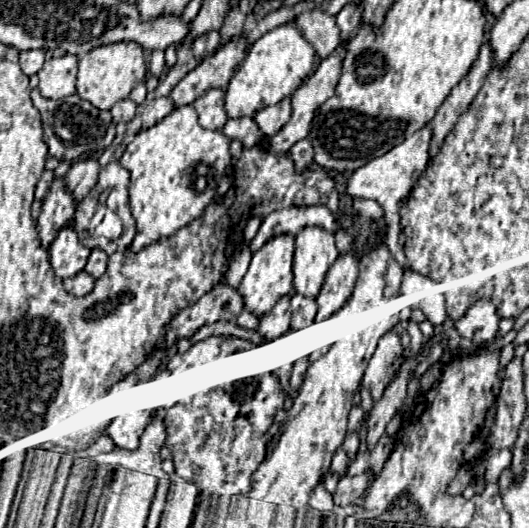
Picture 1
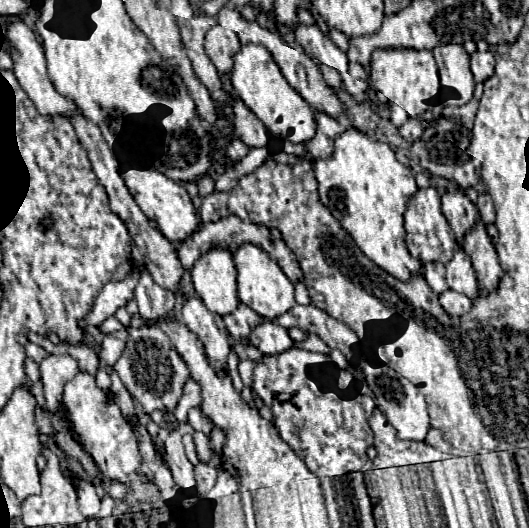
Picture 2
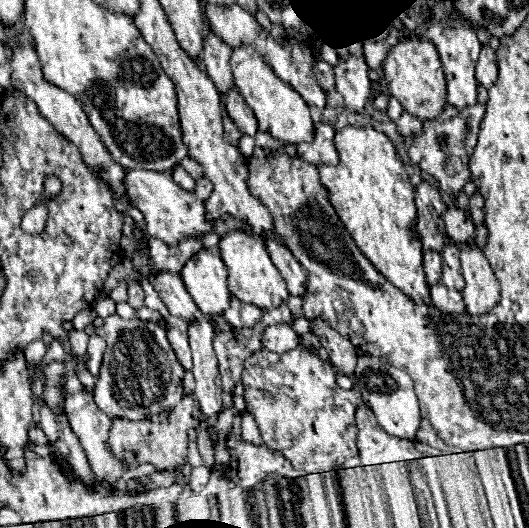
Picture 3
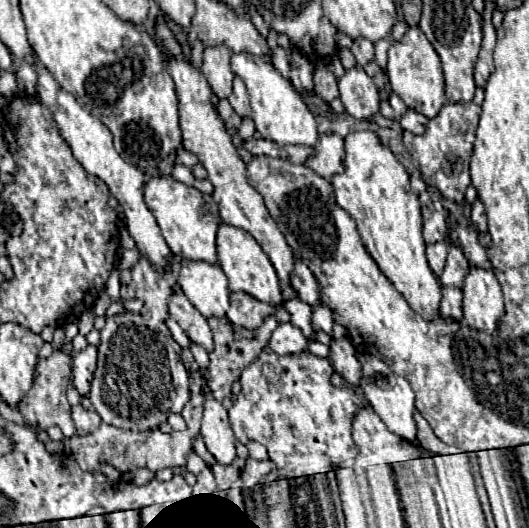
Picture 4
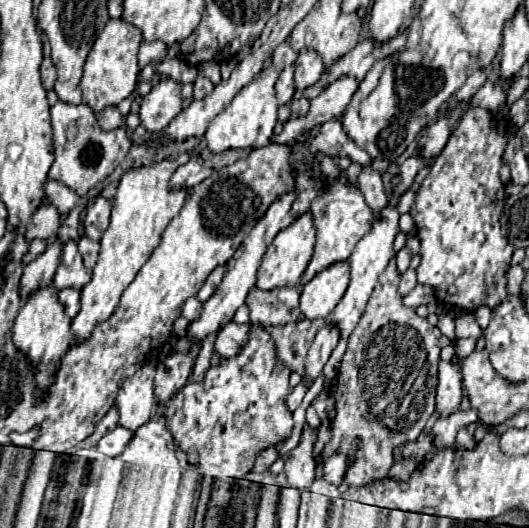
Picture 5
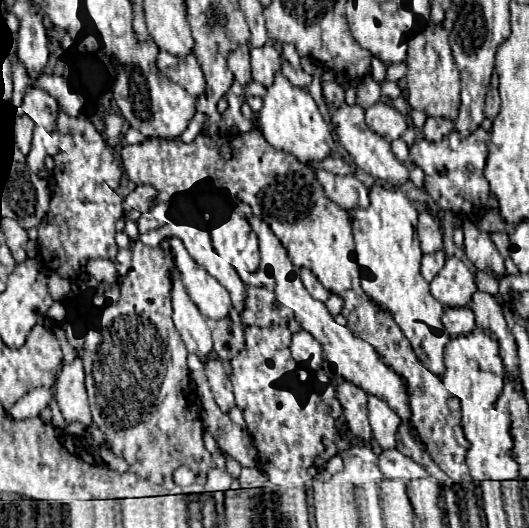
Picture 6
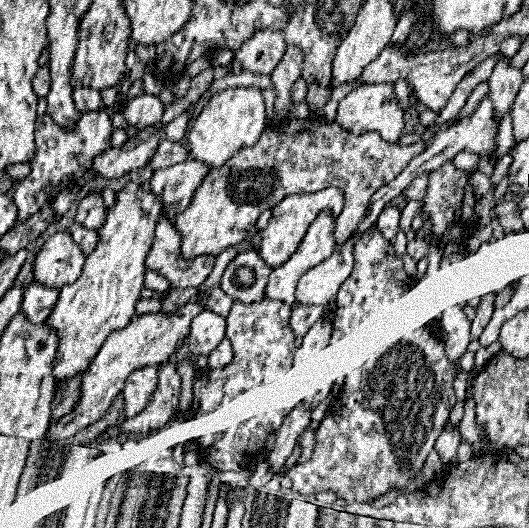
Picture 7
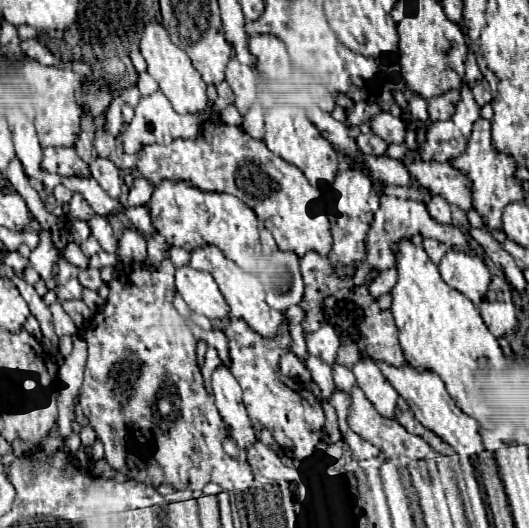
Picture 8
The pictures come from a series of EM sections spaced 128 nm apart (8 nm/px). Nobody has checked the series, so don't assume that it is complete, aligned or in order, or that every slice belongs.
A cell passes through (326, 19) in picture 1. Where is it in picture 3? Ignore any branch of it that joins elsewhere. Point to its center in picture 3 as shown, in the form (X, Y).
(217, 56)

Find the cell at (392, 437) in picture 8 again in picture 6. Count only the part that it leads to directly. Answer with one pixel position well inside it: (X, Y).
(354, 402)

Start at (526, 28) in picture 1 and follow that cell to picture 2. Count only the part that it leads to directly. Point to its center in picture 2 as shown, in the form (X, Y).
(30, 66)

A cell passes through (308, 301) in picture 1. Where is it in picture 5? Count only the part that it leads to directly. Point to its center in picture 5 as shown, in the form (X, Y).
(276, 307)

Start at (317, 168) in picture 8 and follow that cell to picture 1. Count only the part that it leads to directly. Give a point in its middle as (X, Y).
(276, 66)

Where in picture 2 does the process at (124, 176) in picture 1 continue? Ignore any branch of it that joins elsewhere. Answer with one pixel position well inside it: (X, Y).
(424, 216)

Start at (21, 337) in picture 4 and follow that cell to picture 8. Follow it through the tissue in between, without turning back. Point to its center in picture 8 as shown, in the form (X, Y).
(5, 304)

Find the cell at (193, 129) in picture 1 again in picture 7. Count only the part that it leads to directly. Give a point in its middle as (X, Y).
(102, 301)

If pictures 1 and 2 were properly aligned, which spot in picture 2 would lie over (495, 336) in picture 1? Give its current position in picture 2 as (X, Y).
(43, 337)

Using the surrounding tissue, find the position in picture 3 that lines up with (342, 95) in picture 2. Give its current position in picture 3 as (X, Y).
(333, 91)

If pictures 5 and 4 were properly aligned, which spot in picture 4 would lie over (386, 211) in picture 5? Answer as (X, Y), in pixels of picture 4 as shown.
(142, 211)

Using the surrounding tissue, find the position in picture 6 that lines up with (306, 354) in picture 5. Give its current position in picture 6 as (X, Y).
(221, 354)

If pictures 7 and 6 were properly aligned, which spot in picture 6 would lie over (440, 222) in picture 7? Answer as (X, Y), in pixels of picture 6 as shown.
(93, 224)

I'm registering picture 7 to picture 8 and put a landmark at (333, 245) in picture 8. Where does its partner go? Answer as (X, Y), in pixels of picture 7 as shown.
(190, 235)

